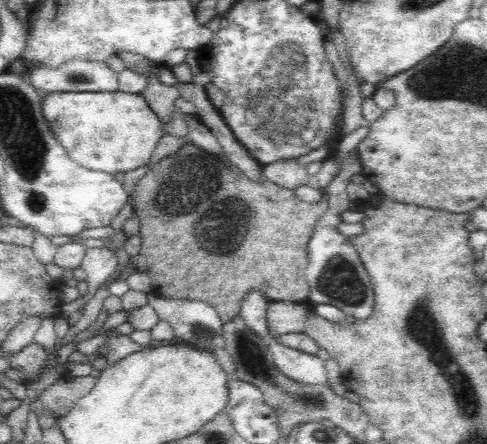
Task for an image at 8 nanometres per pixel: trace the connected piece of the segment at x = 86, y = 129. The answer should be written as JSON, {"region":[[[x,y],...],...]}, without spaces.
{"region":[[[122,91],[110,92],[59,92],[48,93],[43,99],[43,114],[46,124],[54,132],[56,140],[68,149],[68,155],[85,169],[106,171],[106,173],[129,172],[148,164],[152,152],[166,129],[160,118],[151,111],[146,99],[141,94],[128,94]]]}

